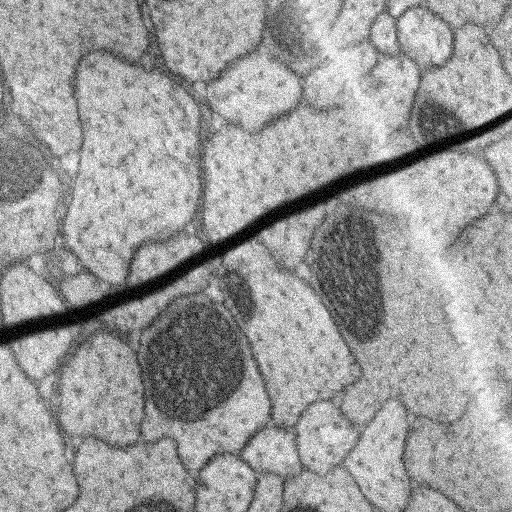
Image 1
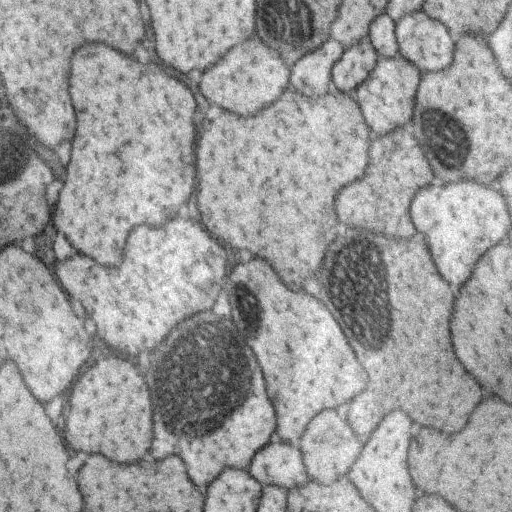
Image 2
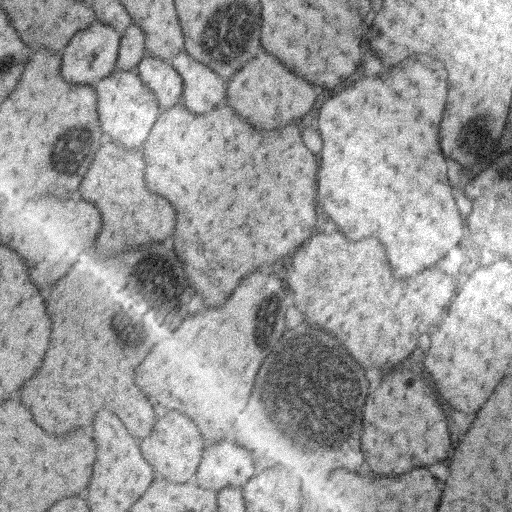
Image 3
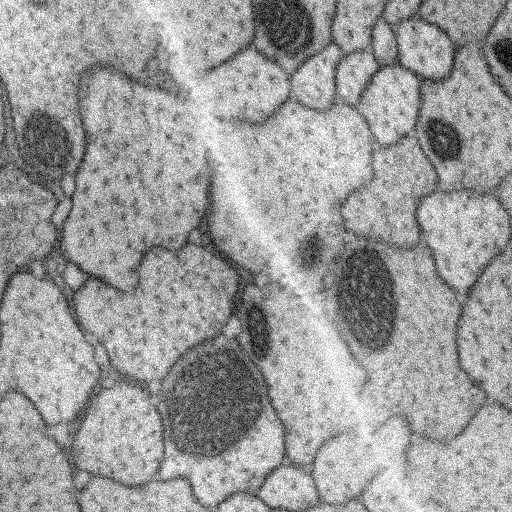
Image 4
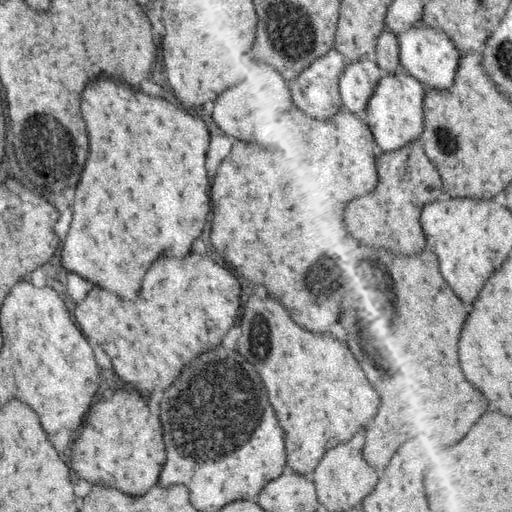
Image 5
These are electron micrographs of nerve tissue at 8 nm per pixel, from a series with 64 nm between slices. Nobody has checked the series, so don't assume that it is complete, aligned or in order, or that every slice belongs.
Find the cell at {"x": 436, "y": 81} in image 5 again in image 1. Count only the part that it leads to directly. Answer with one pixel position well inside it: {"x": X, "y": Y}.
{"x": 421, "y": 35}

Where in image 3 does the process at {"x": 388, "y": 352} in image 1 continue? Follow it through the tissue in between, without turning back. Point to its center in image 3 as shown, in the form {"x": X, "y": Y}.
{"x": 90, "y": 367}

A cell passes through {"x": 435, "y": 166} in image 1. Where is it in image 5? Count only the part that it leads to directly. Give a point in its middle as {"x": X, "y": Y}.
{"x": 471, "y": 239}

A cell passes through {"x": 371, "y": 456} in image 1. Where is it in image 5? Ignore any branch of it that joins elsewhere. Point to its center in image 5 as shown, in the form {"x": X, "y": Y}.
{"x": 398, "y": 508}

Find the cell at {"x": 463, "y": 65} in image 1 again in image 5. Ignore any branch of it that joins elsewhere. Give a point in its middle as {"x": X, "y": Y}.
{"x": 479, "y": 144}

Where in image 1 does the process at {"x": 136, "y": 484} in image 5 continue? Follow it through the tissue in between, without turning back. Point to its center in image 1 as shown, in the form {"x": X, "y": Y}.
{"x": 101, "y": 394}

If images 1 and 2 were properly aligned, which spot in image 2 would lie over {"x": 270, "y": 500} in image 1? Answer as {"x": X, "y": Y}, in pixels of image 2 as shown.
{"x": 272, "y": 504}

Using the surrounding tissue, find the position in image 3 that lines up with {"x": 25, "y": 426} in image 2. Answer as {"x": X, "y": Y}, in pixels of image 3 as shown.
{"x": 491, "y": 432}

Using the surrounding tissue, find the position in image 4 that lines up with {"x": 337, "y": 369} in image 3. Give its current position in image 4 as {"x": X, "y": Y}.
{"x": 184, "y": 372}

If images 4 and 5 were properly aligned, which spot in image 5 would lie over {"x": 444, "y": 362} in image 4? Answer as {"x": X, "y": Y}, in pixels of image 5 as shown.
{"x": 444, "y": 361}

